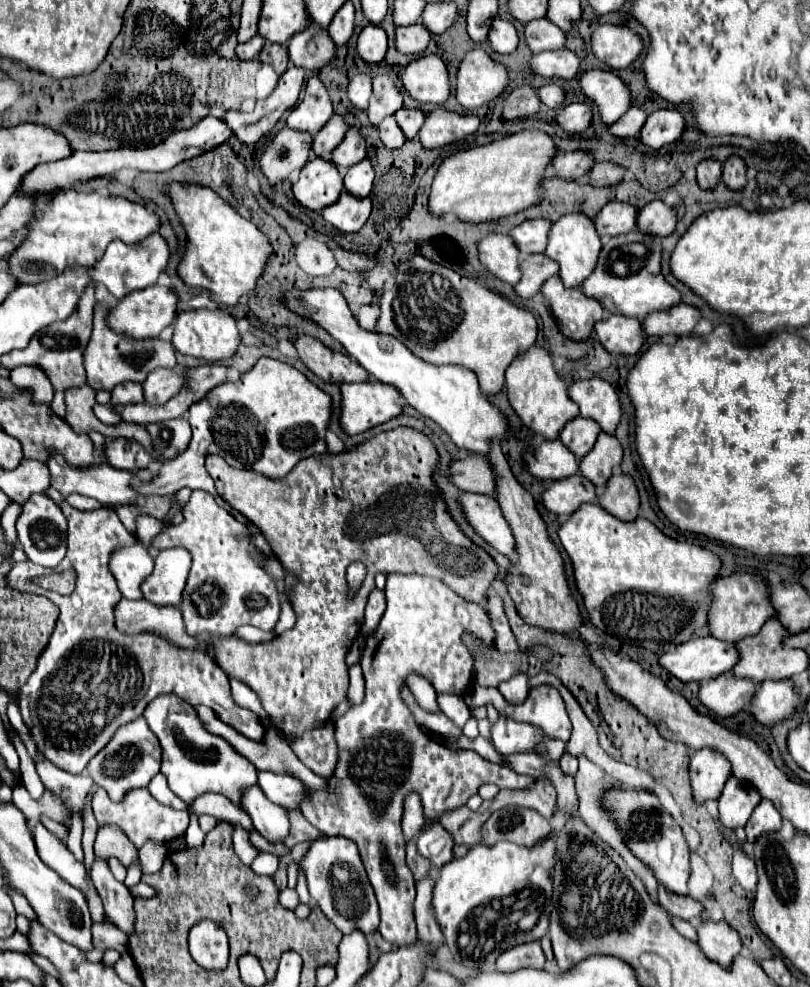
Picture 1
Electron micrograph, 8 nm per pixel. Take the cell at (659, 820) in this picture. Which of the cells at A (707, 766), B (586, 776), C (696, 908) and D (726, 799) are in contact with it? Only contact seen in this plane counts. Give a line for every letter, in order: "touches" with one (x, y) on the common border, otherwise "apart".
A: apart
B: touches (623, 836)
C: touches (672, 891)
D: apart

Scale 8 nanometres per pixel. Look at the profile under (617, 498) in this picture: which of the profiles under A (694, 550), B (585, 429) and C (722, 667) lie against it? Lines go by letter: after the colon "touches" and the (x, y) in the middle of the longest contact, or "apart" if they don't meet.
A: touches (614, 515)
B: apart
C: apart

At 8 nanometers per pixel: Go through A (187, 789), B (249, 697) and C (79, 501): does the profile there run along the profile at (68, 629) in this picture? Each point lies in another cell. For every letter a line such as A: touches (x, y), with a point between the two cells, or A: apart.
A: touches (168, 692)
B: touches (242, 706)
C: touches (79, 508)

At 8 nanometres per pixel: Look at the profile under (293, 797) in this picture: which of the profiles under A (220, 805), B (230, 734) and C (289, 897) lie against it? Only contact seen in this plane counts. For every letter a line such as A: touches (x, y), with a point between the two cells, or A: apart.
A: apart
B: touches (287, 774)
C: apart

